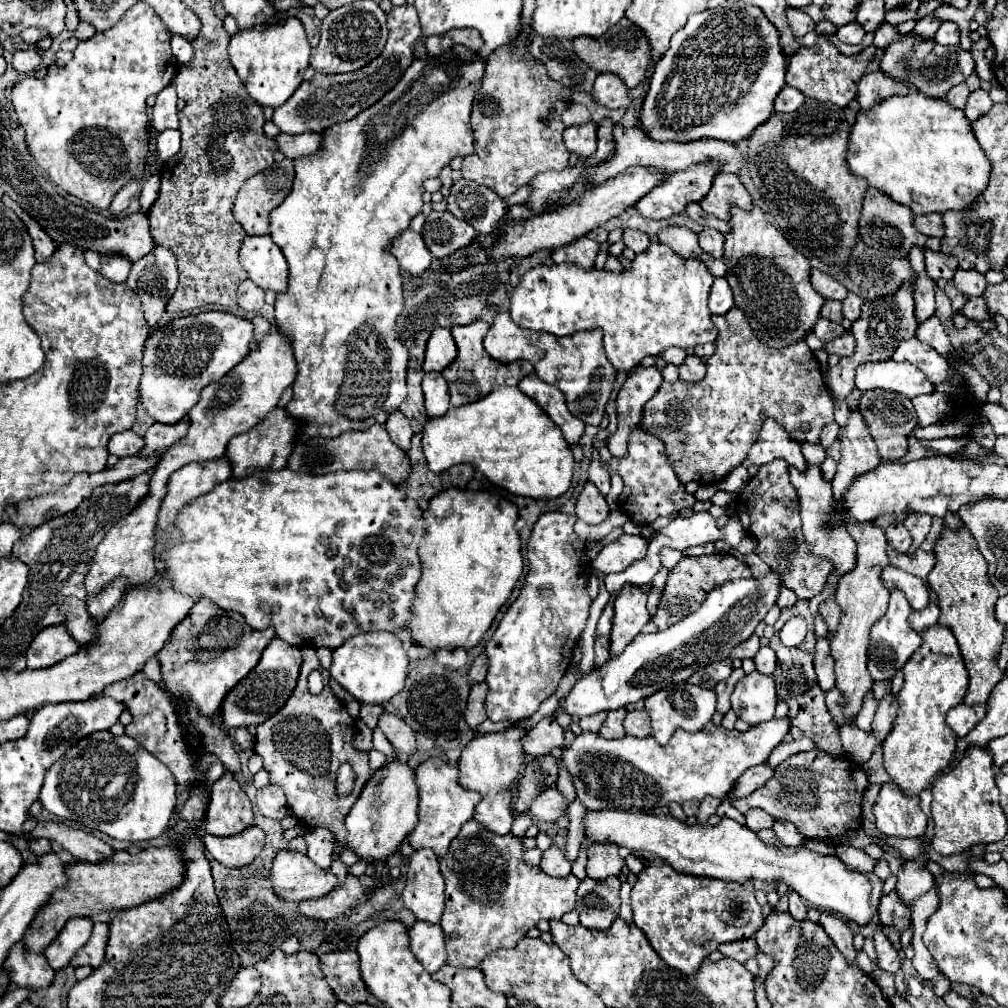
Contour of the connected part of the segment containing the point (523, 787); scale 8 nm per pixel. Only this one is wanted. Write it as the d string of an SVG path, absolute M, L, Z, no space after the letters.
M552 754L544 756L534 756L532 760L526 762L524 776L520 778L518 784L518 794L516 794L516 812L526 812L536 794L540 794L546 786L556 786L558 782L558 760Z

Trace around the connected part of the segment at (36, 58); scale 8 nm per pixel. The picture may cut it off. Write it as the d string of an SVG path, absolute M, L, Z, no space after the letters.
M30 48L30 50L18 50L18 52L14 52L14 60L12 60L12 64L14 64L14 68L18 70L18 72L34 72L36 68L38 68L38 64L40 64L40 54L36 52L36 48Z

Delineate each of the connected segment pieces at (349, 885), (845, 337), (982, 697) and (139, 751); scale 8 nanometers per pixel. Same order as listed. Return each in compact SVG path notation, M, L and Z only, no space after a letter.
M348 874L346 884L338 886L328 894L328 898L318 898L318 900L304 900L298 904L298 912L306 918L314 920L334 920L342 916L348 908L352 908L370 888L364 888L358 884L358 878Z
M844 332L840 338L828 342L824 346L828 350L828 354L838 354L838 356L852 356L856 350L856 340L850 332Z
M968 528L960 530L960 534L948 534L942 530L942 536L934 548L936 552L936 566L928 576L930 588L938 592L940 604L940 624L950 626L960 652L966 662L966 670L970 674L970 686L964 696L964 704L976 706L986 704L994 686L1004 678L1004 670L998 668L998 652L1000 644L1004 642L1004 624L1000 624L994 616L994 604L998 600L996 588L990 584L988 578L988 562L980 554L976 540L968 534Z
M94 732L50 766L40 790L42 806L64 820L80 822L116 840L142 842L160 836L176 808L172 772L130 736Z

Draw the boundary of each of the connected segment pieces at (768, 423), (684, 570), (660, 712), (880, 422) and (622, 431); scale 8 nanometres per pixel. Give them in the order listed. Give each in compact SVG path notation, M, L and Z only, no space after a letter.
M768 418L768 420L764 420L764 426L760 430L760 438L750 448L748 458L742 464L744 464L744 468L748 468L752 464L760 466L760 464L772 462L776 458L786 460L790 466L794 466L798 470L806 470L806 460L800 450L800 444L796 440L792 440L790 434L778 422Z
M716 552L710 556L698 556L698 558L686 556L670 570L664 594L658 602L658 608L656 608L656 614L652 616L652 622L656 624L658 630L664 630L664 628L680 622L688 614L696 612L700 608L700 604L704 602L704 598L708 596L708 592L714 590L714 586L720 586L720 584L730 582L730 580L738 580L738 578L750 578L750 576L752 576L750 568L730 554Z
M678 682L676 686L668 686L652 696L648 696L646 710L652 718L652 736L660 744L666 744L676 728L682 728L686 732L702 730L712 720L712 714L716 712L716 694L714 694L714 690L700 688L690 682Z
M868 390L862 394L858 410L864 414L864 420L868 422L868 428L878 446L880 458L884 462L894 462L904 458L908 452L908 436L918 426L918 416L912 406L912 400L888 390Z
M640 368L630 372L628 380L624 382L620 394L616 396L616 412L618 412L618 432L608 438L608 448L612 456L626 454L628 434L632 426L638 426L642 420L644 404L658 392L662 384L662 374L658 368Z

